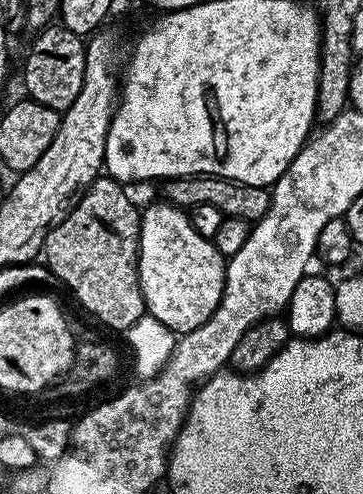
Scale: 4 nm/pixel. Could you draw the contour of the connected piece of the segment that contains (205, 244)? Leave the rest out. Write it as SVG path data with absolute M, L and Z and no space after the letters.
M160 202L141 212L141 248L137 252L137 273L145 299L145 310L174 334L184 334L203 326L221 305L225 285L226 257L219 254L212 240L203 238L191 226L188 215L174 204Z

